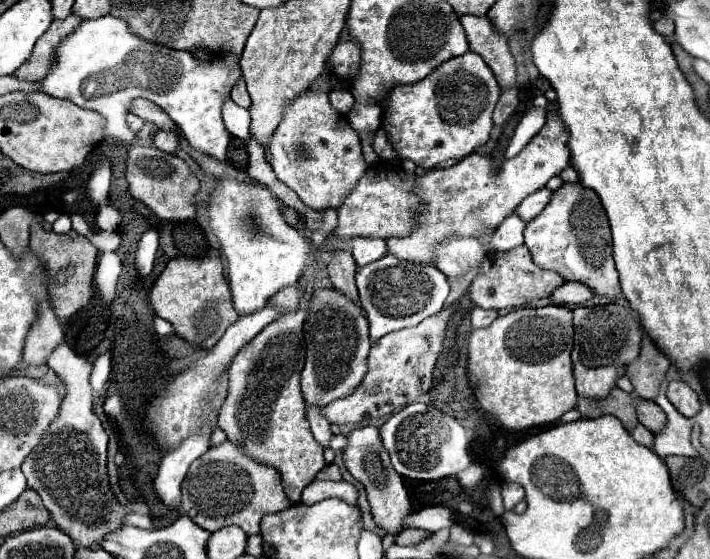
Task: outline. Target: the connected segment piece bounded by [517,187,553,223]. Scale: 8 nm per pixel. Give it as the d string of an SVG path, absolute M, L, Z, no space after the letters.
M543 187L543 189L539 189L539 191L535 191L535 193L531 193L519 207L517 207L517 215L523 219L523 221L531 221L531 219L535 219L543 209L545 209L545 205L551 201L551 189L547 189L547 187Z

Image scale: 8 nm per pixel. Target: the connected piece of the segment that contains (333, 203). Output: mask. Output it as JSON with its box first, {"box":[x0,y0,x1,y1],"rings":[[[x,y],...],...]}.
{"box":[265,73,367,211],"rings":[[[323,73],[307,91],[293,99],[283,121],[273,133],[271,143],[265,147],[277,179],[289,185],[303,199],[303,203],[315,211],[339,207],[341,199],[353,191],[357,179],[361,179],[361,175],[367,171],[359,135],[351,129],[347,117],[331,107],[329,93],[329,75]]]}

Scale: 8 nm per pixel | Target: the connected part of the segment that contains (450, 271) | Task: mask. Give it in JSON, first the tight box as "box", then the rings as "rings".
{"box":[435,235,485,275],"rings":[[[451,235],[451,237],[447,237],[445,243],[439,243],[435,247],[435,265],[445,275],[463,275],[469,269],[479,267],[479,263],[483,259],[485,259],[485,251],[483,251],[479,239],[475,239],[475,237],[457,237],[457,235]]]}

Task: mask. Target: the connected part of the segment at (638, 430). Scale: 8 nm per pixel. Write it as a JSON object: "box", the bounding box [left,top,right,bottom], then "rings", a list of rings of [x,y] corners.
{"box":[631,423,653,447],"rings":[[[637,423],[637,427],[631,431],[631,435],[633,435],[633,439],[635,439],[637,443],[641,443],[641,445],[645,445],[645,447],[653,447],[653,433],[651,433],[645,425]]]}

